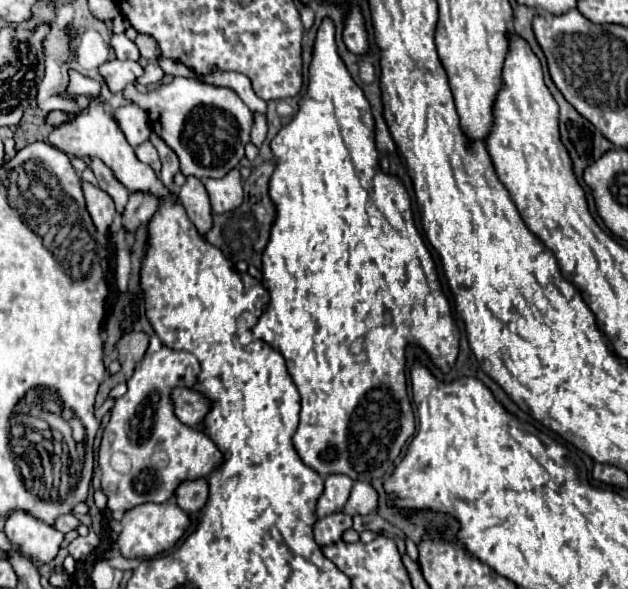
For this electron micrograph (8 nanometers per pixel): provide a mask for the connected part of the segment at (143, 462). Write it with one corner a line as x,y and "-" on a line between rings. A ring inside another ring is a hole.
167,346
147,354
137,364
133,376
127,380
127,392
111,410
111,420
103,432
97,458
101,486
109,498
107,508
111,512
125,512
145,502
167,502
177,486
197,478
209,478
225,460
217,444
205,432
179,422
173,414
173,402
169,402
169,390
173,390
173,386
193,388
199,372
201,368
193,354
-
121,458
127,458
127,466
115,470
111,464
121,464

